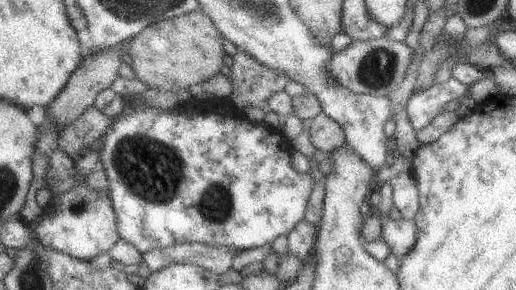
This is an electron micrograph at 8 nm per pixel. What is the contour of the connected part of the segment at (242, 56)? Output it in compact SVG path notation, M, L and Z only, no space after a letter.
M238 50L233 60L229 67L232 91L227 101L237 110L258 106L266 111L267 98L274 92L286 90L291 82L282 72L258 63L248 52Z

